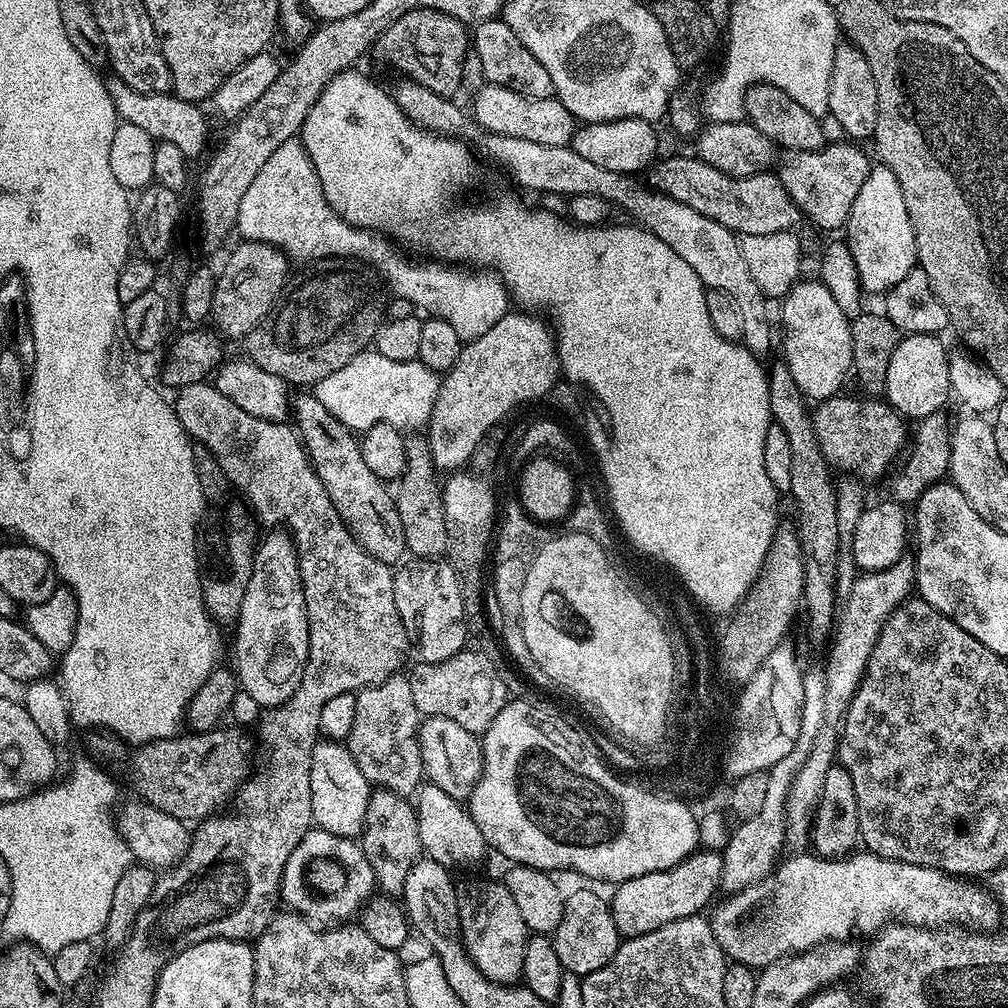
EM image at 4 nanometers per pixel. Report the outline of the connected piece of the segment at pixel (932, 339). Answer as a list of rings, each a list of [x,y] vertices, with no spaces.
[[[905,335],[894,350],[894,358],[890,358],[890,370],[886,370],[884,387],[886,400],[906,418],[923,418],[941,411],[945,407],[943,404],[950,399],[952,386],[948,369],[949,349],[944,348],[940,339],[939,335]]]

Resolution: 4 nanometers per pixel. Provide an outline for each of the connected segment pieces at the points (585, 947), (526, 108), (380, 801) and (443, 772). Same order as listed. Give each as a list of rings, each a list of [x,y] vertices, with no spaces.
[[[588,888],[569,891],[565,895],[562,918],[550,939],[554,950],[558,950],[558,962],[562,962],[565,972],[573,972],[581,978],[594,974],[594,970],[602,970],[602,966],[614,958],[622,943],[618,926],[614,926],[609,901]]]
[[[485,83],[480,90],[481,92],[477,94],[472,108],[470,107],[470,112],[483,131],[506,134],[510,138],[526,138],[530,142],[542,142],[542,146],[562,146],[567,148],[571,145],[572,135],[576,133],[578,121],[575,116],[570,114],[570,110],[566,110],[566,106],[562,106],[560,100],[555,98],[538,98],[535,100],[529,96],[518,94],[509,88],[490,83]]]
[[[373,791],[366,806],[364,831],[360,833],[358,843],[370,862],[370,870],[374,870],[379,891],[393,898],[399,897],[406,886],[406,874],[410,874],[422,856],[419,818],[413,801],[393,792]]]
[[[430,716],[421,723],[418,735],[427,783],[440,787],[458,801],[467,801],[472,785],[480,779],[484,769],[484,749],[477,733],[462,730],[462,726],[450,722],[450,718]]]

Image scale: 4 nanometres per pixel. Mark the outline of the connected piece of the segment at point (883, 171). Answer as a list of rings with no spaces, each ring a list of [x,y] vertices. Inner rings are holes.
[[[876,162],[869,167],[868,177],[862,182],[862,190],[858,190],[858,198],[854,198],[854,206],[848,215],[847,232],[846,243],[857,266],[858,276],[865,293],[883,294],[898,282],[902,282],[902,278],[906,278],[906,274],[910,274],[910,270],[917,267],[914,226],[910,222],[910,214],[906,214],[902,186],[898,186],[898,178],[894,178],[894,174],[885,164]]]

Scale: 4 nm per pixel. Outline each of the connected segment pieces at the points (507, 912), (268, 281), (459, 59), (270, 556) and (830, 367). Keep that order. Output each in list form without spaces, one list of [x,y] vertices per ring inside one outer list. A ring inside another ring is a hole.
[[[464,880],[456,884],[458,935],[474,966],[495,984],[515,985],[522,977],[522,958],[530,935],[510,890],[499,880]]]
[[[252,238],[245,244],[238,245],[229,254],[224,269],[219,269],[216,277],[211,314],[211,319],[216,320],[215,327],[225,337],[243,338],[249,332],[253,332],[263,322],[264,317],[273,311],[274,305],[285,291],[290,280],[288,264],[290,265],[289,257],[280,249],[272,244],[264,244],[258,238]]]
[[[410,10],[410,14],[402,14],[398,22],[394,22],[385,30],[383,36],[378,41],[378,48],[384,51],[384,56],[396,68],[401,68],[403,75],[407,79],[418,82],[434,94],[455,97],[460,84],[465,83],[464,62],[470,52],[470,32],[461,20],[454,19],[450,14],[439,12],[438,10]]]
[[[268,530],[263,533],[262,539],[257,543],[256,553],[254,554],[254,566],[250,574],[250,582],[246,586],[246,594],[242,598],[242,606],[240,607],[240,618],[235,625],[236,628],[236,664],[234,663],[234,671],[238,677],[239,687],[253,700],[256,704],[261,704],[261,709],[267,710],[276,708],[277,705],[289,699],[294,694],[294,690],[298,686],[298,682],[304,673],[304,664],[308,661],[308,615],[306,614],[306,598],[304,597],[304,587],[302,586],[302,578],[300,577],[300,567],[298,566],[298,558],[296,557],[296,543],[292,540],[291,535],[284,530]]]
[[[801,279],[783,297],[784,356],[798,390],[809,401],[829,400],[837,395],[852,372],[852,325],[834,297],[819,279]]]

